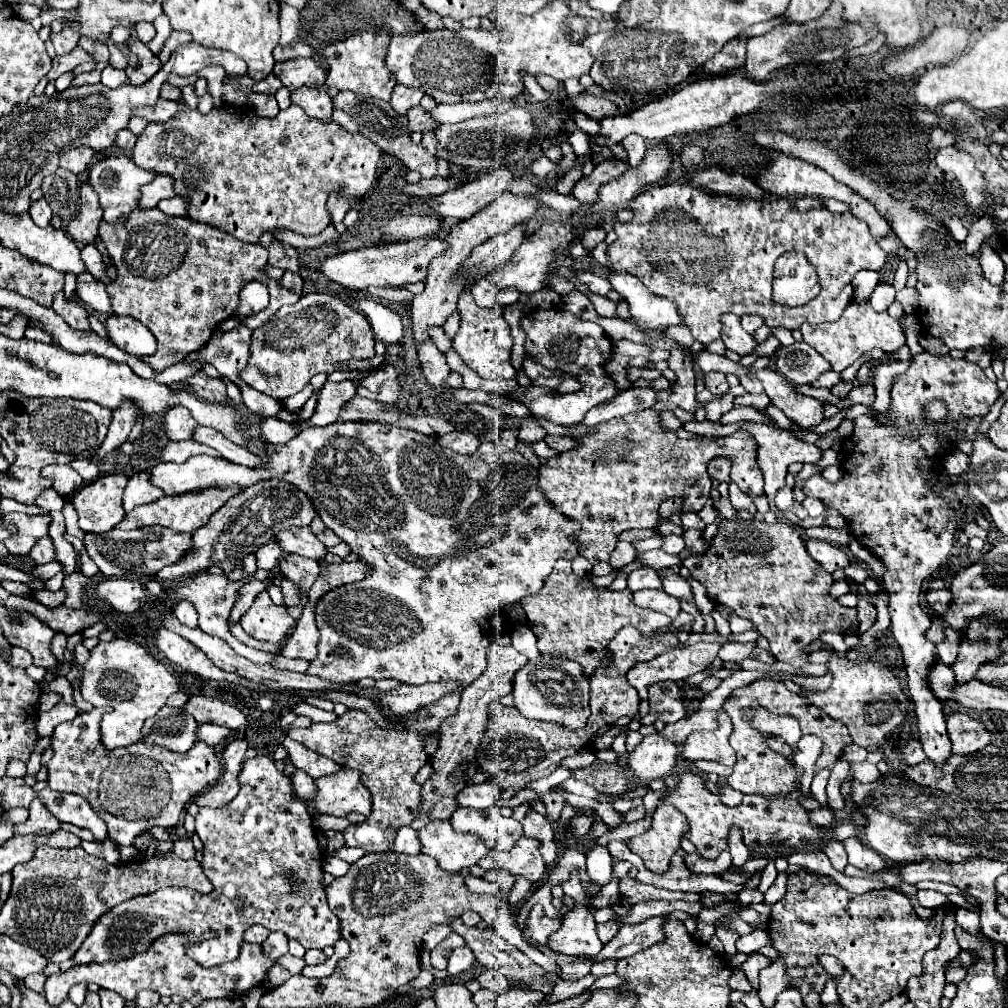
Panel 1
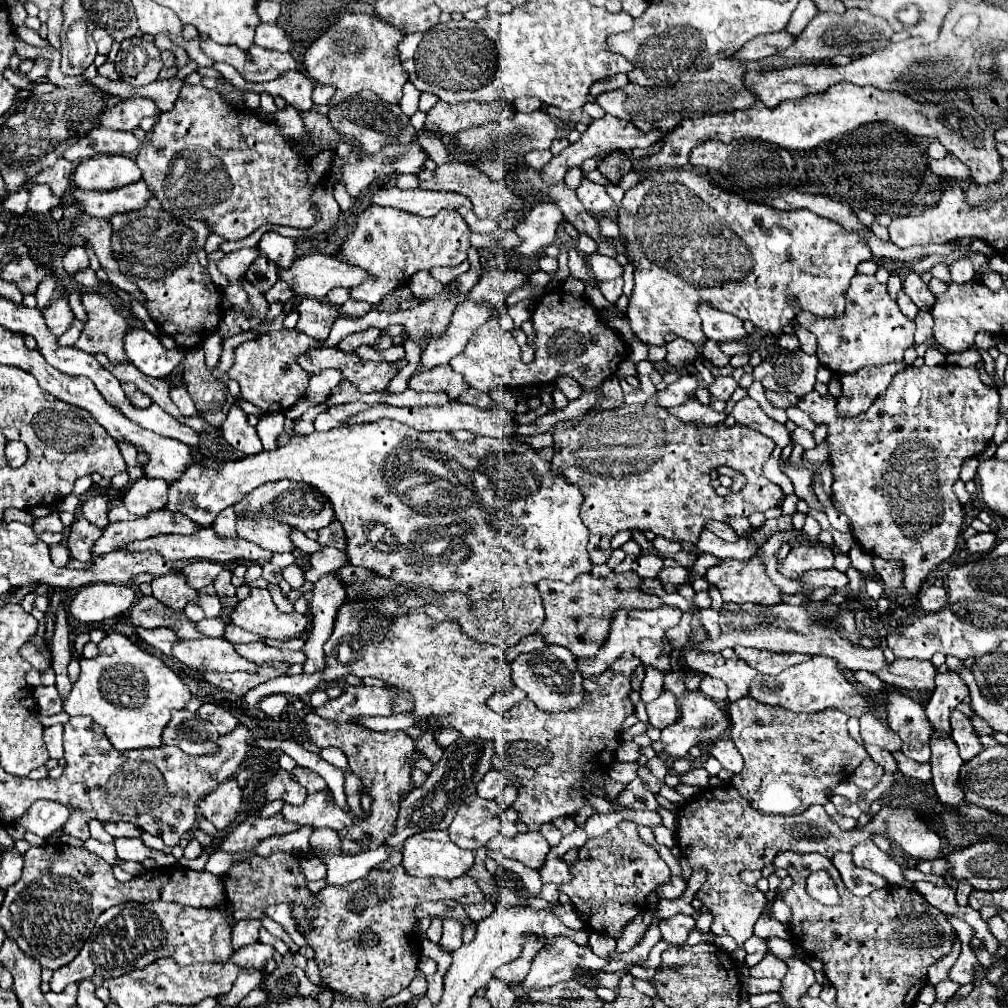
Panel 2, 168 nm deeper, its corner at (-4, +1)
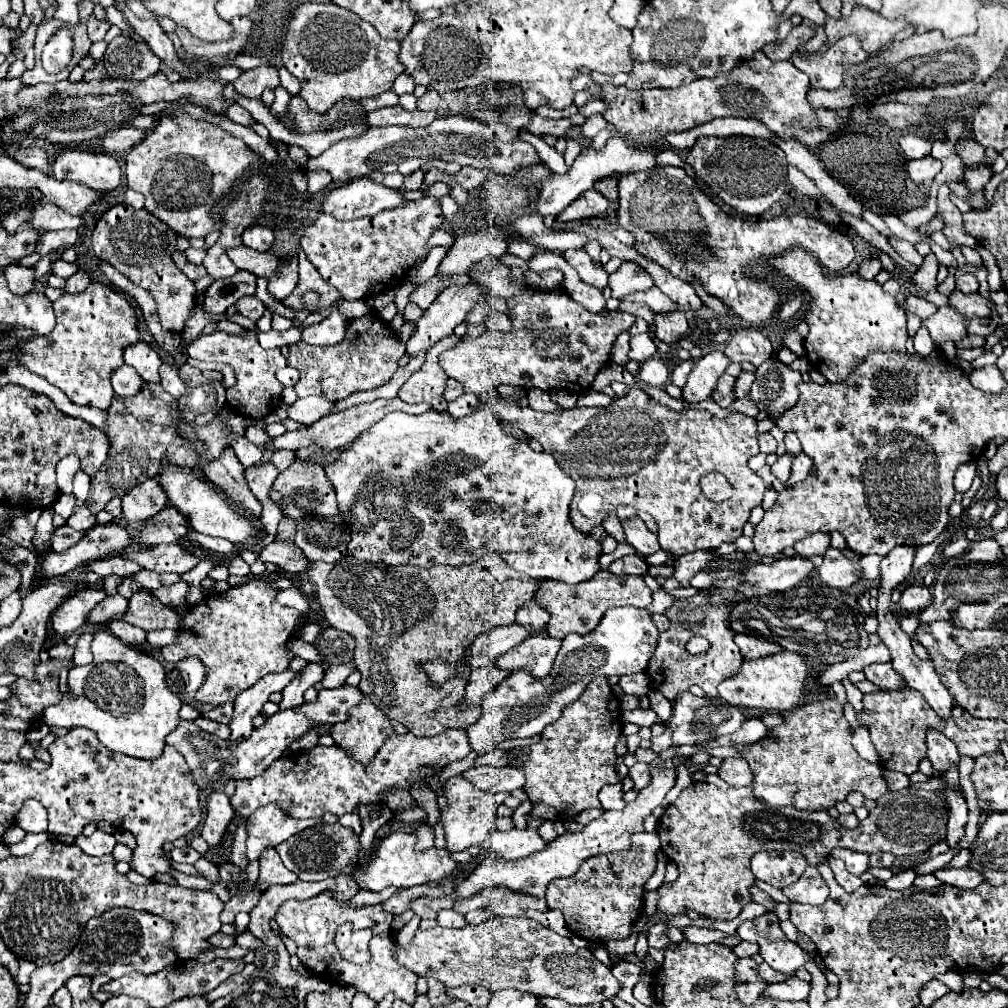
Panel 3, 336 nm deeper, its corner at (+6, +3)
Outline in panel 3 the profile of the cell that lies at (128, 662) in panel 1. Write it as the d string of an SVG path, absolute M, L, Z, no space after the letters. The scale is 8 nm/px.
M105 630L93 634L91 650L93 650L93 662L87 666L73 666L69 670L69 680L67 680L69 692L63 694L59 704L49 706L43 712L43 722L47 726L61 726L61 728L83 726L93 730L99 742L113 752L121 752L135 758L157 758L163 752L165 736L177 726L181 708L179 696L169 690L165 668L153 656L133 650L131 646L123 644L119 638L115 638Z

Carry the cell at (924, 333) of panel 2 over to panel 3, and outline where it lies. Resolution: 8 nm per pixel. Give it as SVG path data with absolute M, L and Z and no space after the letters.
M907 296L905 298L905 310L909 314L915 314L919 318L927 318L935 312L935 306L923 298L917 298L917 296Z

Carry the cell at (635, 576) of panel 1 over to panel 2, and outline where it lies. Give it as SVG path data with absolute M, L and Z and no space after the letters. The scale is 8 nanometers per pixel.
M675 566L675 568L663 568L661 574L659 574L659 580L661 582L671 582L675 586L681 586L681 584L689 584L691 582L691 572L683 566Z

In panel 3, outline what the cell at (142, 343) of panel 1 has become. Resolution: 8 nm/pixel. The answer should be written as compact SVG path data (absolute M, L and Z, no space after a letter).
M135 342L123 348L123 360L125 364L133 366L137 370L137 374L145 380L145 382L159 382L159 366L161 366L161 358L159 354L147 346L145 342Z

